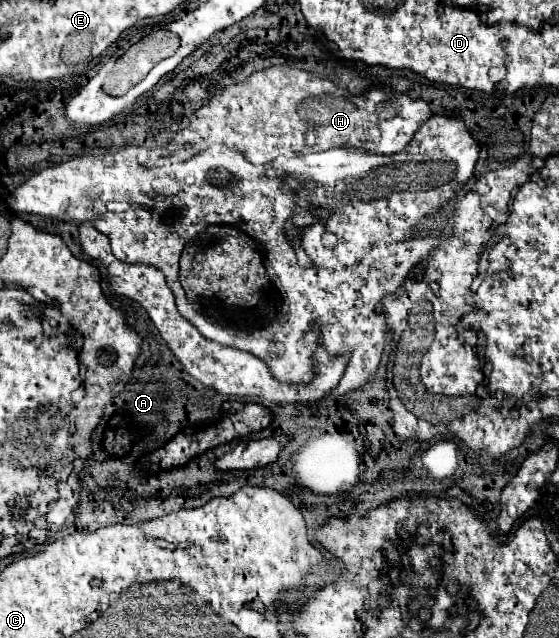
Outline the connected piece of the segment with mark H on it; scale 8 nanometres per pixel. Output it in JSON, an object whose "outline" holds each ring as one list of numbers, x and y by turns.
{"outline":[[271,66,271,68,265,68,265,70,259,70,259,72,253,72,251,74,251,78,249,80,245,80,245,82,239,82,239,84,233,84,233,86,227,86,227,88,223,88,219,94,215,94,207,104,205,104,205,108,201,108,201,110,195,110,193,114,191,114,191,118,189,118,189,126,185,128,185,130,179,130,177,134,175,134,175,138,169,142,168,146,159,146,156,148,167,148,169,150,169,154,165,154,165,156,155,156,155,158,147,158,141,166,143,168,163,168,163,172,167,170,167,172,181,172,181,174,177,174,175,178,183,178,183,166,185,166,185,162,189,162,195,154,199,154,199,152,208,149,209,144,225,144,225,146,231,146,231,148,237,148,237,150,241,150,243,154,245,154,245,158,251,162,251,164,267,164,267,162,271,162,271,160,275,160,277,156,281,156,281,154,287,154,287,152,293,152,293,154,305,154,305,152,323,152,323,150,331,150,331,148,355,148,355,150,363,150,363,152,369,152,369,154,395,154,395,152,401,152,409,142,411,142,411,138,413,138,413,134,429,120,433,116,433,112,431,112,431,108,427,106,427,102,423,102,423,100,411,100,407,94,397,94,397,92,391,92,391,90,379,90,377,94,373,94,373,92,367,92,367,94,363,94,363,96,355,96,355,94,351,94,351,92,347,92,347,90,343,90,343,88,337,88,333,82,329,82,329,80,323,80,323,78,319,78,319,76,315,76,315,74,311,74,311,72,307,72,307,70,299,70,299,68,291,68,291,66]]}

